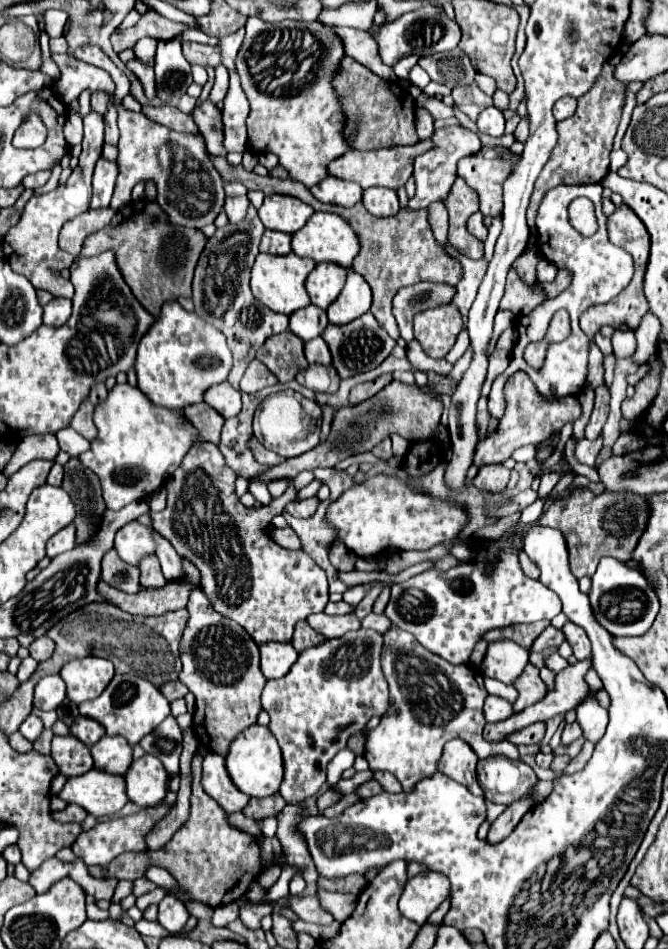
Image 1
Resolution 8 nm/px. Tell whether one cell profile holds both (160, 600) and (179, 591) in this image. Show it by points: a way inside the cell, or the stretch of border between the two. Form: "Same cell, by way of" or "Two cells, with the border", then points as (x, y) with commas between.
Same cell, by way of (169, 595)

